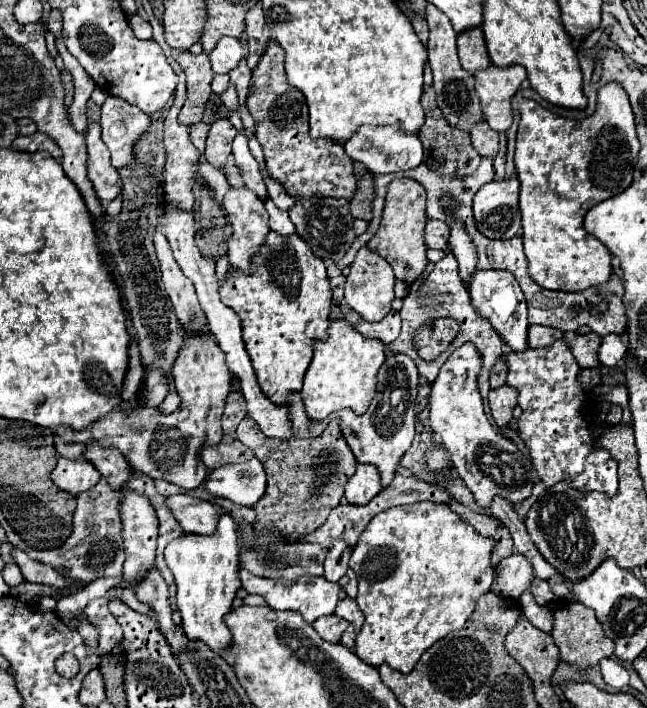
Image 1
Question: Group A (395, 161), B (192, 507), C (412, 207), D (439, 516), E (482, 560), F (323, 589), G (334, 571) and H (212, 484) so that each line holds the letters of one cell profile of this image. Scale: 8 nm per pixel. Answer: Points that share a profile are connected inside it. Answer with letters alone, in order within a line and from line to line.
A
B
C
D E
F
G
H

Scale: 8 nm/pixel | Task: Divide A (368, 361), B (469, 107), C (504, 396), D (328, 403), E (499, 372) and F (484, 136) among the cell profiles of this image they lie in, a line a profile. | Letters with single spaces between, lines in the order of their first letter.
A D
B
C
E
F

